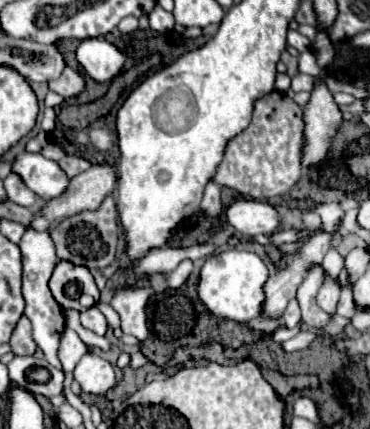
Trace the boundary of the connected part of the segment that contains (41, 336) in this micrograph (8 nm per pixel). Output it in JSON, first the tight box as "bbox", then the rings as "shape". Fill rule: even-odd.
{"bbox":[18,229,64,369],"shape":[[[28,229],[18,247],[22,251],[22,267],[24,267],[24,275],[22,275],[22,283],[24,283],[22,285],[22,295],[26,299],[24,315],[32,321],[34,341],[36,341],[38,349],[42,349],[44,359],[50,365],[54,365],[56,369],[62,369],[62,363],[58,359],[58,341],[60,341],[60,335],[64,331],[64,315],[62,315],[62,307],[54,301],[54,297],[48,289],[48,279],[50,279],[50,275],[54,271],[54,265],[58,261],[56,251],[54,251],[54,243],[52,243],[48,233]]]}

